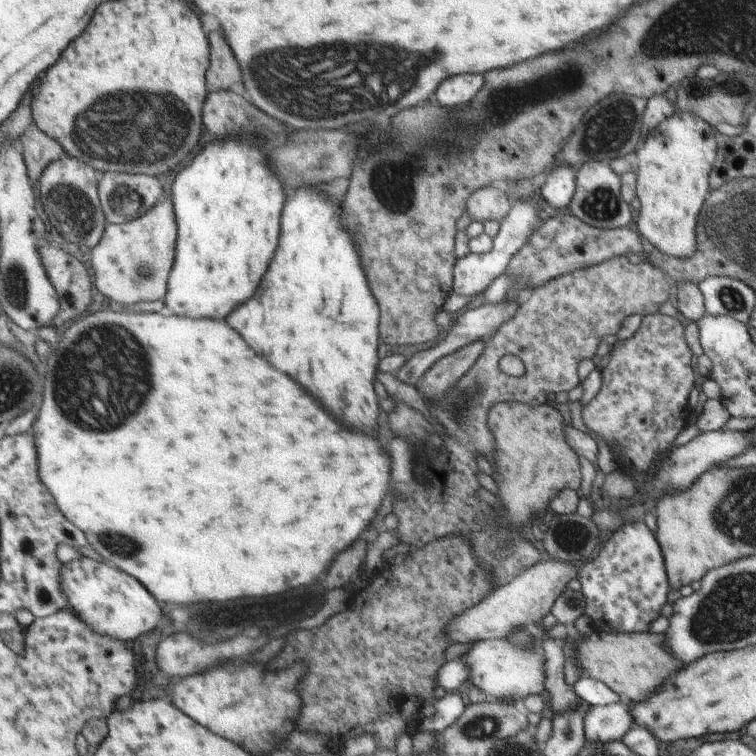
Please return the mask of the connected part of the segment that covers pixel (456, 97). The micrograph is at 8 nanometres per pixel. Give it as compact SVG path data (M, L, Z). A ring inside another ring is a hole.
M460 74L448 77L436 90L436 98L442 106L460 106L470 102L482 88L484 74Z

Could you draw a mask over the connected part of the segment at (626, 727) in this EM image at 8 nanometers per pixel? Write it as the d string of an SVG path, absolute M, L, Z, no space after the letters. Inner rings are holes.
M630 700L613 705L592 705L585 716L585 738L588 743L621 741L633 727Z

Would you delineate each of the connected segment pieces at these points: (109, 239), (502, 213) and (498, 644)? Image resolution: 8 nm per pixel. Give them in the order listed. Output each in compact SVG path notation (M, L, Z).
M174 197L165 199L143 217L132 222L111 223L103 241L92 250L91 262L95 269L95 286L109 300L128 305L138 302L165 302L171 282L171 272L178 260L179 220Z
M495 186L484 187L472 194L468 201L468 214L472 221L482 224L496 221L500 224L510 212L511 205L506 192Z
M482 639L474 641L460 660L467 666L466 687L476 686L478 690L485 692L490 700L506 700L521 704L526 697L530 697L531 694L541 694L544 689L545 656L542 648L517 647L504 639Z

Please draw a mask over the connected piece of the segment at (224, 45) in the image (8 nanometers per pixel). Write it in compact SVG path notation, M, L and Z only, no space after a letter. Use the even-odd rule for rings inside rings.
M212 32L211 69L207 74L210 92L230 90L244 80L240 62L230 48L224 32Z

